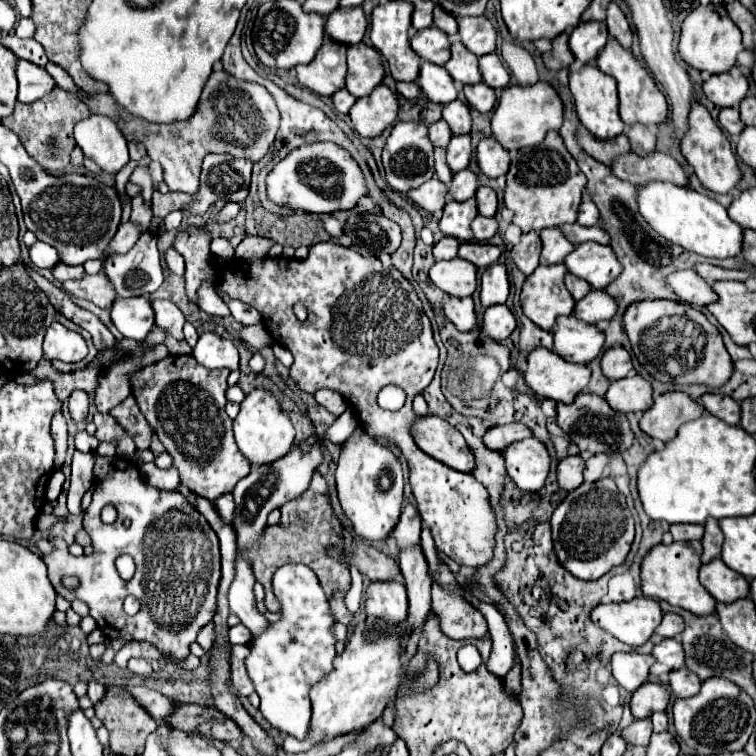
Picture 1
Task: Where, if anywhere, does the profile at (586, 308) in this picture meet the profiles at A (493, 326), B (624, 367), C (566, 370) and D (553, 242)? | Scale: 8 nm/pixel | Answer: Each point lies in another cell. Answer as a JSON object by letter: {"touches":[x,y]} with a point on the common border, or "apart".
{"A":"apart","B":"apart","C":"apart","D":"apart"}

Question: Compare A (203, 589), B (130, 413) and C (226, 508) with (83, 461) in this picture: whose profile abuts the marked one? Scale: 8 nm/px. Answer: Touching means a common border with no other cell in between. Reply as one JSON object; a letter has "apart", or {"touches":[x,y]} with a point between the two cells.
{"A":{"touches":[92,470]},"B":"apart","C":"apart"}

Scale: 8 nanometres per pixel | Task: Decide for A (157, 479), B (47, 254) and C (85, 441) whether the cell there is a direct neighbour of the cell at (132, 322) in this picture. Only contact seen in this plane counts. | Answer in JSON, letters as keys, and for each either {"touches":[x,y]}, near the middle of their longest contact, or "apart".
{"A":"apart","B":"apart","C":"apart"}

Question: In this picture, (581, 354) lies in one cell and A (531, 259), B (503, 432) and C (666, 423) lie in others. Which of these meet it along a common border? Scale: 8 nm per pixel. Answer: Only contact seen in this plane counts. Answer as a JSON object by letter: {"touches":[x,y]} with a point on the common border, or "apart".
{"A":"apart","B":"apart","C":"apart"}

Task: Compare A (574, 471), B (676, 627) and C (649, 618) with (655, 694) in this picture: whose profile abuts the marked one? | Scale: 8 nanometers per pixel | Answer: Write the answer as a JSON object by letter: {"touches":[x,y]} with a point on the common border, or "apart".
{"A":"apart","B":"apart","C":"apart"}

